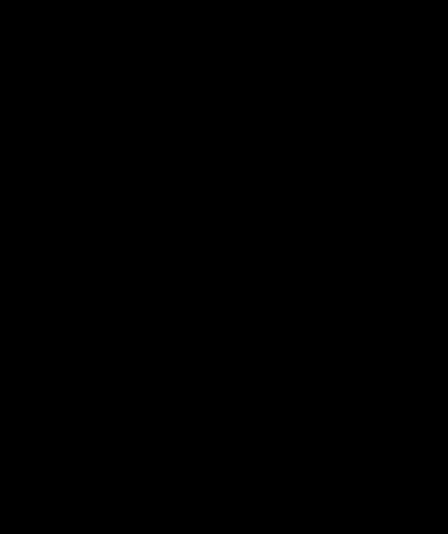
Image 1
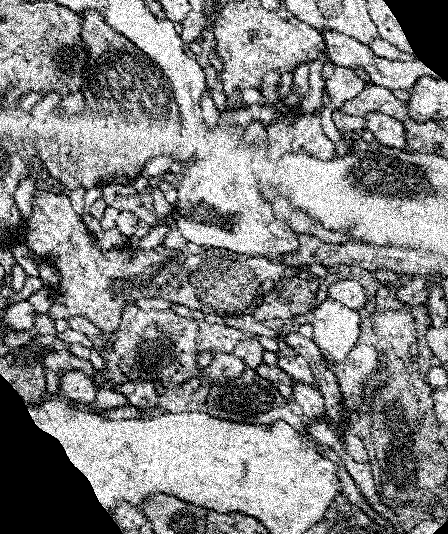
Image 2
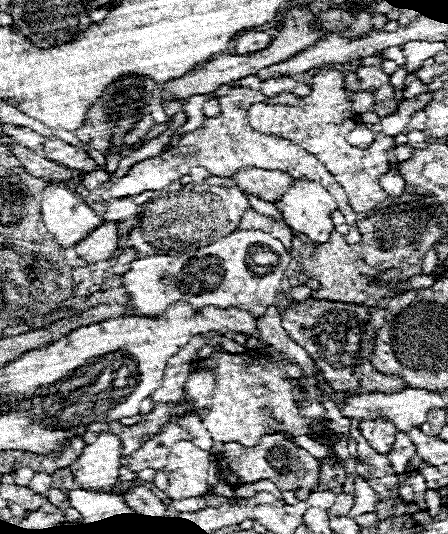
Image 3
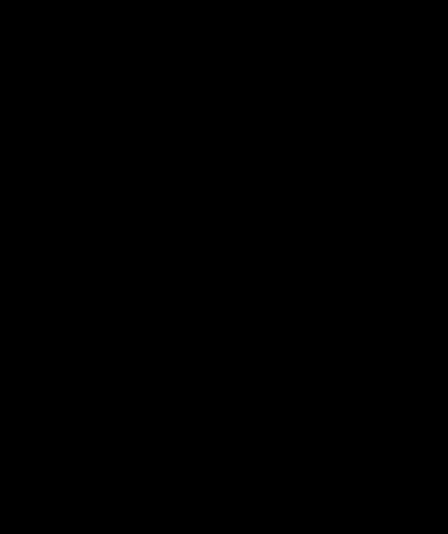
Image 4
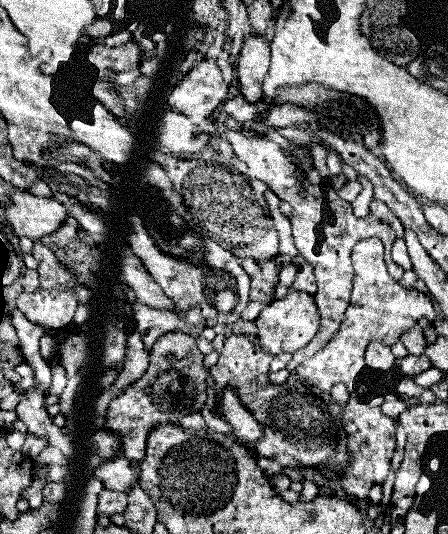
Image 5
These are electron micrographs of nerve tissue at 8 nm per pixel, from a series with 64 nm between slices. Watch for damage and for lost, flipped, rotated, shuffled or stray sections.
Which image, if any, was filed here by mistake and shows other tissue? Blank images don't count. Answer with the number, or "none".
none

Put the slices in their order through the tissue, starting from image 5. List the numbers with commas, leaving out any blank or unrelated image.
5, 3, 2

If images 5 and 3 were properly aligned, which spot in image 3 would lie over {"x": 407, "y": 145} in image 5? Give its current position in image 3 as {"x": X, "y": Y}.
{"x": 167, "y": 51}

